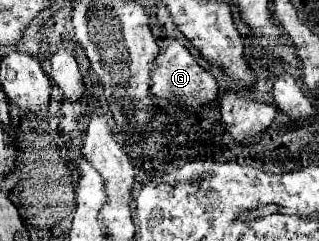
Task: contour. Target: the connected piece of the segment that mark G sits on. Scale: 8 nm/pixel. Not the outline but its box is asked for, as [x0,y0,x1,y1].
[150,37,218,109]

